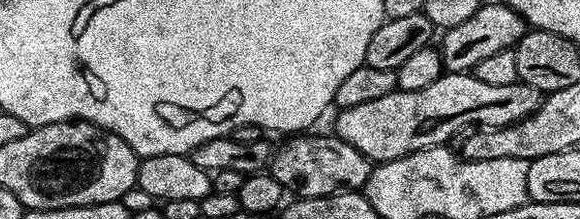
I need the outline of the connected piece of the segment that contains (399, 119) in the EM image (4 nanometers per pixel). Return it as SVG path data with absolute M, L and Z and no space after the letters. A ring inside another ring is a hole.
M444 72L429 87L421 91L405 91L396 88L395 92L373 99L370 103L357 103L357 107L338 110L334 136L340 137L349 147L357 147L372 163L382 163L401 159L422 149L443 147L458 129L486 123L488 126L511 125L528 117L541 100L539 90L516 83L509 87L496 87L481 83L470 72Z

